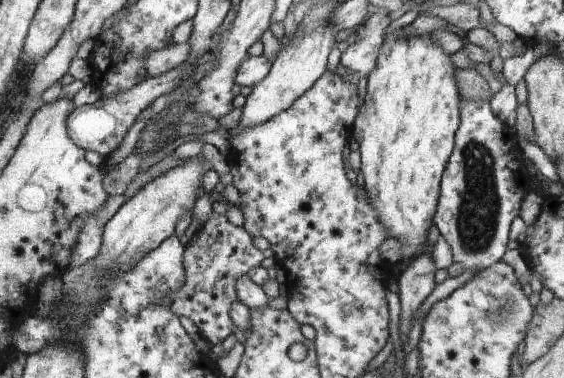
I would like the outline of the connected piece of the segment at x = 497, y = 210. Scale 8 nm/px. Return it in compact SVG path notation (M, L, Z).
M462 99L460 107L461 126L456 132L455 151L448 160L442 179L440 203L434 216L434 224L451 244L454 259L461 262L465 268L478 266L479 269L475 273L478 275L505 256L513 221L520 216L521 202L528 190L535 186L527 173L526 160L523 151L519 149L515 128L502 121L487 101Z

